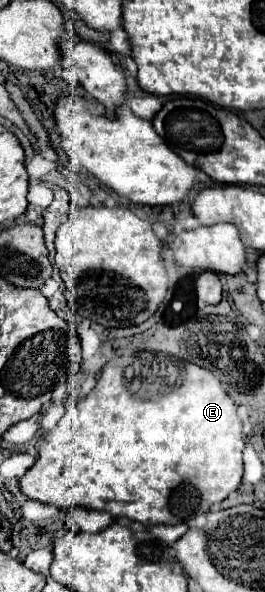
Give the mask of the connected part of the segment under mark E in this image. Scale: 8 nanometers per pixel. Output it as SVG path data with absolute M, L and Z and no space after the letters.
M140 352L140 354L132 354L132 356L120 356L116 360L110 360L104 366L98 384L86 398L76 402L76 408L78 408L78 414L72 416L70 412L66 412L66 416L62 416L58 420L58 424L48 432L46 442L40 446L36 464L20 478L20 490L26 498L38 500L42 504L50 504L56 508L66 508L66 510L82 506L88 510L108 512L112 518L128 518L128 520L140 522L144 526L154 526L154 524L188 522L196 514L208 512L212 504L222 502L230 492L238 490L238 486L240 486L242 450L244 450L246 438L242 436L242 422L236 414L236 404L230 400L230 396L226 396L226 390L222 388L220 380L212 372L206 372L204 368L198 368L196 364L186 364L182 360L174 360L160 352Z

